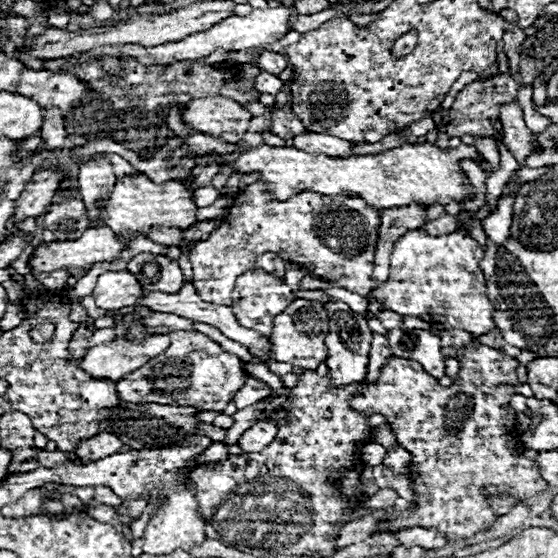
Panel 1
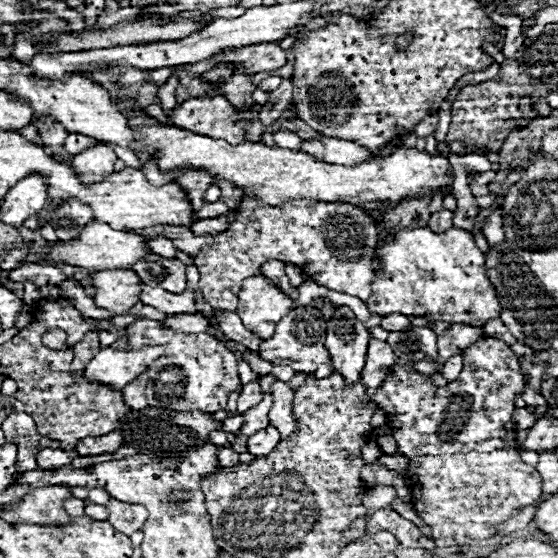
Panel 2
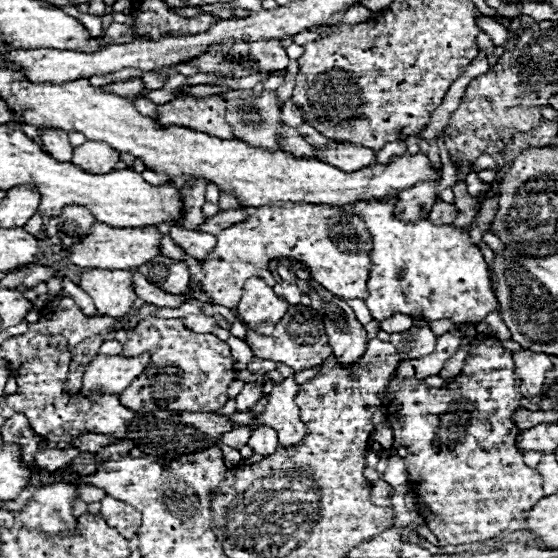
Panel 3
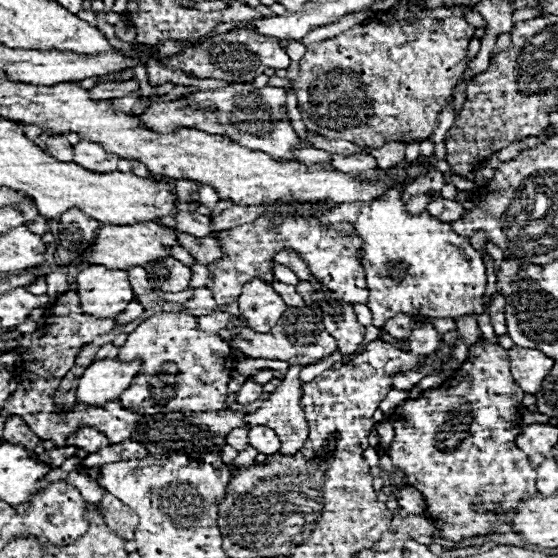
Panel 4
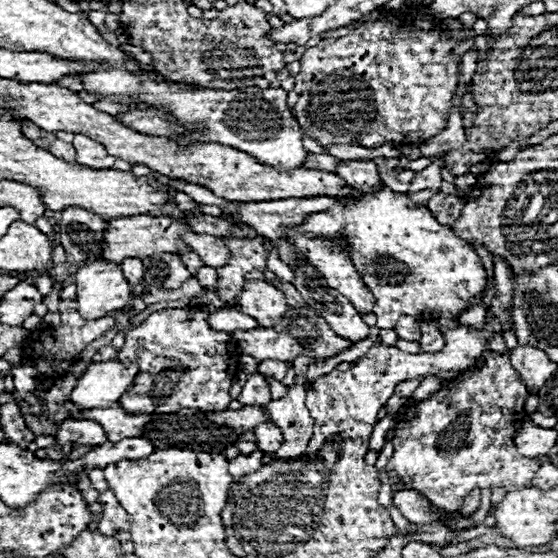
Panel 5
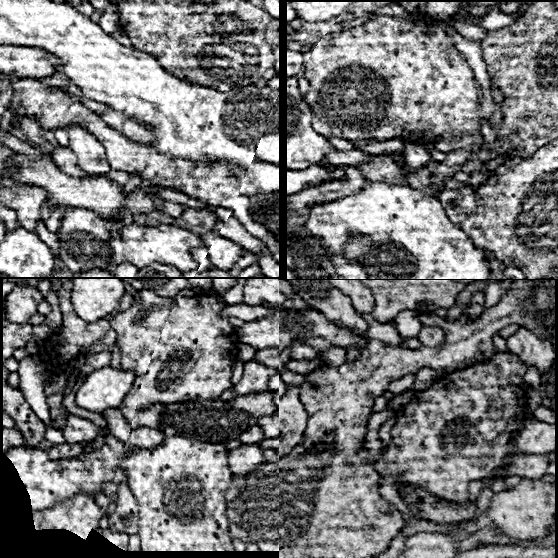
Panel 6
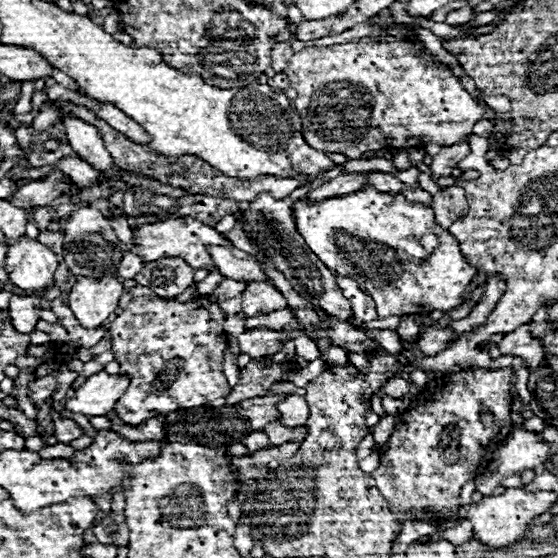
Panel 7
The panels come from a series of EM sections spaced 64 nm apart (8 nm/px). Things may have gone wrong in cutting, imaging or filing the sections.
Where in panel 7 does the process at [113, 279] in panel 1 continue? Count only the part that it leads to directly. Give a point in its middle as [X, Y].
[92, 300]

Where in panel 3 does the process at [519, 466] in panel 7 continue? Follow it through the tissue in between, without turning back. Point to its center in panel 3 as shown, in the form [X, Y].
[544, 437]

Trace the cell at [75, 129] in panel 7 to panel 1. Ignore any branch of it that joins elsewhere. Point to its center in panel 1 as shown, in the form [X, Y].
[96, 179]

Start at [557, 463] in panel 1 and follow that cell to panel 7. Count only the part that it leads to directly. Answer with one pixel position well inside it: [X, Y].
[545, 482]

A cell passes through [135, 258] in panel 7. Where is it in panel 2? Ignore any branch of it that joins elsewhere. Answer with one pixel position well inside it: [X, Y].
[165, 302]

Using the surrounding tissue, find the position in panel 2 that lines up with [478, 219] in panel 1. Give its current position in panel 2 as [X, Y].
[475, 217]

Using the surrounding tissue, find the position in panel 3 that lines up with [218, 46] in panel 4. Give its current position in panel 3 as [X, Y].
[218, 46]

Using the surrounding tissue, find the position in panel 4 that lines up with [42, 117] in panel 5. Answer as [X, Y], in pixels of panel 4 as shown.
[43, 119]

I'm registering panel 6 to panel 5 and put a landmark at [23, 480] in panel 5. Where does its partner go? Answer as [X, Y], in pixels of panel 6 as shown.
[36, 480]

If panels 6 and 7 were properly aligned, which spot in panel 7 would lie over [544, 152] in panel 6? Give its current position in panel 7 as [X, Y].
[533, 155]

